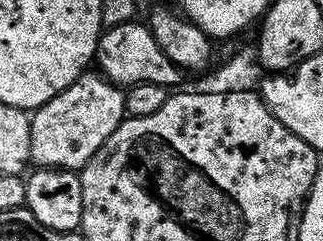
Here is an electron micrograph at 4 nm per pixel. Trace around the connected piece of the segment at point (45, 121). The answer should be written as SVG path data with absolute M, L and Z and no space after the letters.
M84 73L57 97L36 107L30 116L29 153L36 168L64 167L66 171L82 169L101 149L105 141L124 121L125 91L98 73Z

